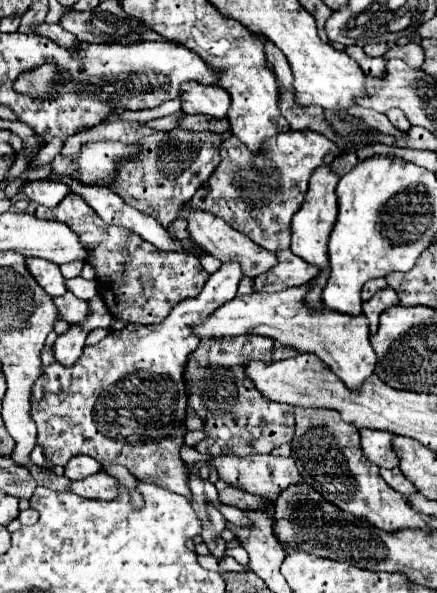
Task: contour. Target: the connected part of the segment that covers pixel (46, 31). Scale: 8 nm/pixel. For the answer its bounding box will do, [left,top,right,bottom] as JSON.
[36,23,80,47]

